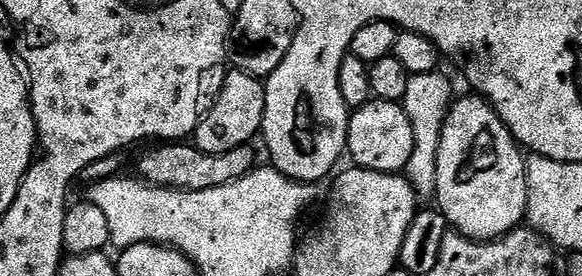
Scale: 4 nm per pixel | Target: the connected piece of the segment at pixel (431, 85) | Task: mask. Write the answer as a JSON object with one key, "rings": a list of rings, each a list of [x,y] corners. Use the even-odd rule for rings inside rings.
{"rings":[[[437,71],[432,74],[411,75],[402,102],[410,126],[412,126],[412,135],[414,135],[414,149],[404,173],[421,200],[428,198],[431,200],[435,196],[436,157],[439,156],[440,137],[443,135],[444,121],[447,119],[450,105],[454,100],[452,83],[443,73]]]}

